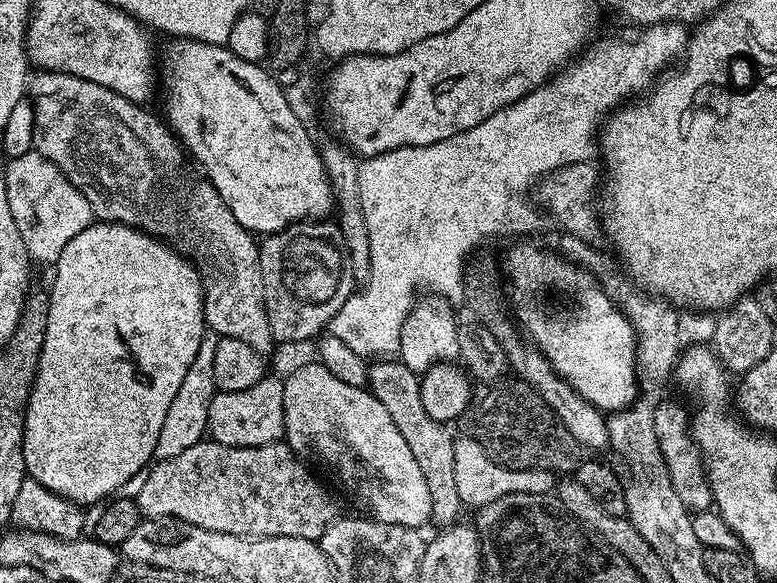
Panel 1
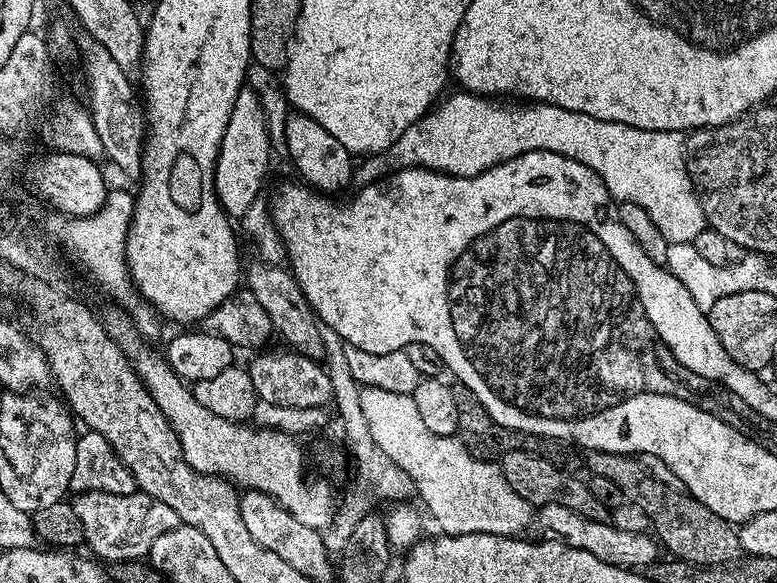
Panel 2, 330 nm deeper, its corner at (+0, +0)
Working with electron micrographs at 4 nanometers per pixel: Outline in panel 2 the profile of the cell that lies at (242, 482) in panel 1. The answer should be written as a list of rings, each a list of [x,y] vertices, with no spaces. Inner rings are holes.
[[[137,490],[134,494],[110,494],[109,492],[81,492],[71,501],[74,514],[82,522],[84,544],[91,555],[99,561],[140,562],[145,559],[154,546],[158,534],[166,534],[180,527],[178,514],[158,502],[150,494]]]

